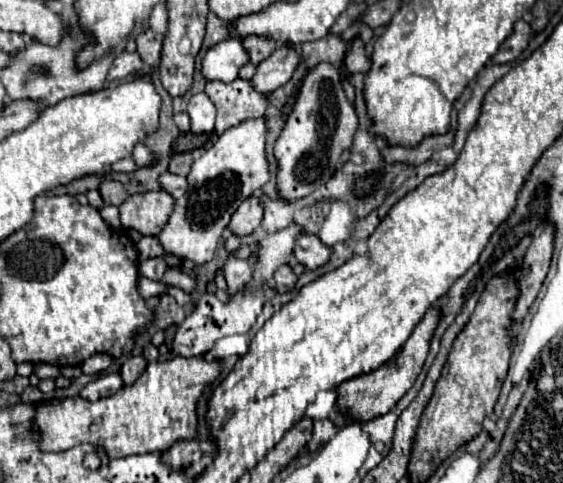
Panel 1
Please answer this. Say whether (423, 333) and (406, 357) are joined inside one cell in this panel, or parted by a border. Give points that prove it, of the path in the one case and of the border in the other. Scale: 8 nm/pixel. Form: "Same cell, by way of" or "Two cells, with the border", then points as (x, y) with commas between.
Same cell, by way of (412, 344)

